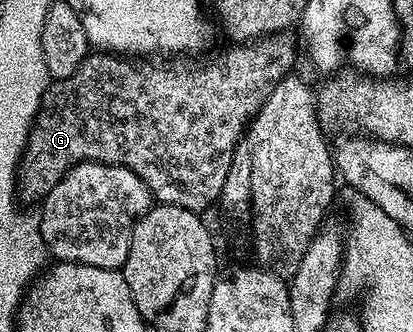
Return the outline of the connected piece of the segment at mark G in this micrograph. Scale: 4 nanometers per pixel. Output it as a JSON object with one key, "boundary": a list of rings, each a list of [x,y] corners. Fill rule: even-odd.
{"boundary":[[[293,32],[272,33],[254,43],[246,43],[241,47],[230,47],[226,53],[226,61],[210,61],[203,69],[198,69],[194,74],[185,73],[182,69],[169,69],[166,65],[153,65],[150,59],[131,59],[126,55],[115,55],[109,51],[94,51],[82,62],[82,66],[76,70],[68,79],[54,81],[47,88],[46,94],[42,97],[42,106],[39,107],[37,115],[34,116],[34,126],[30,128],[30,134],[26,140],[26,146],[22,157],[18,161],[18,183],[16,193],[23,202],[41,202],[43,197],[64,179],[66,170],[81,161],[99,161],[105,165],[119,165],[125,169],[131,169],[135,175],[148,187],[151,198],[155,202],[164,205],[175,205],[185,209],[203,211],[211,204],[217,202],[220,191],[224,187],[224,179],[228,175],[228,167],[232,164],[234,148],[243,140],[248,126],[260,111],[266,96],[278,81],[282,80],[295,67],[294,65],[294,36]]]}

